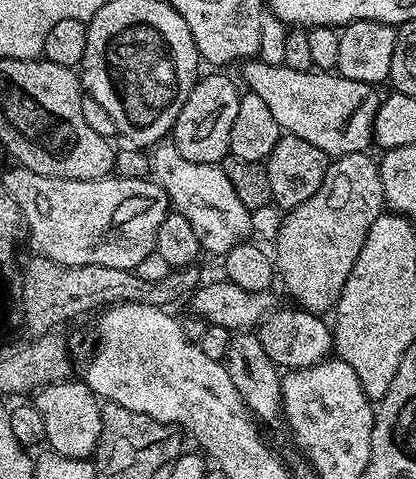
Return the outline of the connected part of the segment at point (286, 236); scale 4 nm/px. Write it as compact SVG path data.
M364 151L337 156L324 173L320 189L304 205L283 214L286 216L278 227L278 244L273 251L276 271L280 283L303 311L326 313L337 307L344 281L348 281L348 273L352 273L352 265L364 249L368 229L384 213L386 198L378 163L372 156Z

